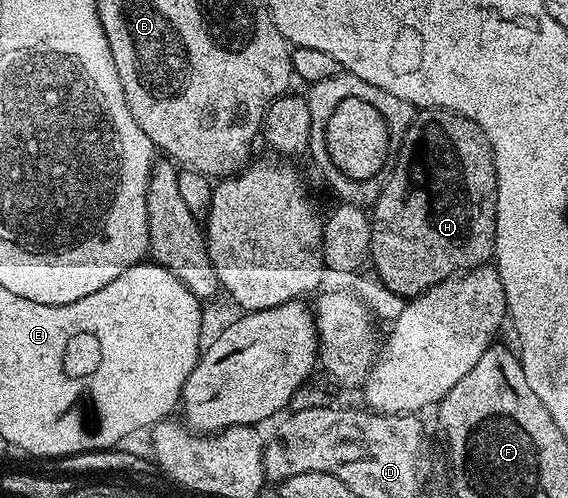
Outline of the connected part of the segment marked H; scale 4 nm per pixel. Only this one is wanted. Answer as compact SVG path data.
M443 108L418 111L401 139L383 190L371 206L369 259L372 271L398 296L418 296L439 282L493 260L496 217L497 167L493 161L493 146L481 127L458 112L446 112Z

